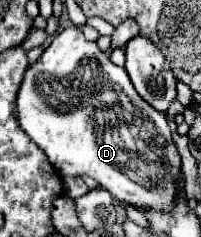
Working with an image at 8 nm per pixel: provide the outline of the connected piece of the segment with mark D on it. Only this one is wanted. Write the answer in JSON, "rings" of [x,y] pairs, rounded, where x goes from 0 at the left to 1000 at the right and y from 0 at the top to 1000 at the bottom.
{"rings":[[[343,110],[323,127],[303,127],[294,143],[274,143],[264,177],[224,203],[214,236],[144,278],[144,295],[124,304],[124,329],[114,329],[114,354],[104,354],[104,380],[95,380],[95,405],[85,405],[85,464],[95,464],[95,523],[104,523],[104,549],[204,624],[224,633],[224,650],[244,658],[244,684],[294,717],[294,734],[313,743],[453,743],[473,768],[493,768],[493,785],[512,802],[542,802],[552,827],[602,852],[602,861],[652,861],[672,878],[751,878],[751,886],[791,886],[791,895],[851,895],[871,878],[871,852],[881,852],[881,827],[891,827],[891,793],[881,793],[881,759],[910,751],[910,717],[900,717],[900,658],[881,641],[881,616],[851,582],[851,540],[831,523],[831,498],[821,481],[781,473],[771,456],[751,456],[662,371],[622,287],[602,278],[572,278],[542,236],[522,219],[502,219],[483,203],[483,177],[443,177],[423,169],[403,118],[383,110]]]}

